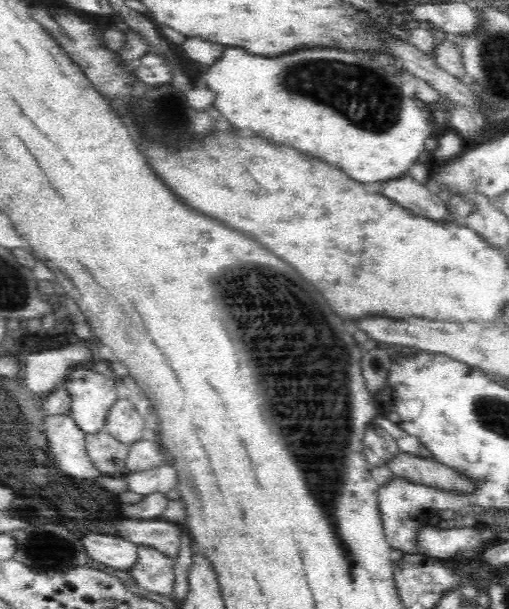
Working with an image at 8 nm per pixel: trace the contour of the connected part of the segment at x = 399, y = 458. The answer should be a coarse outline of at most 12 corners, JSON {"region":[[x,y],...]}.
{"region":[[398,451],[394,476],[440,493],[473,497],[476,477],[434,458]]}

